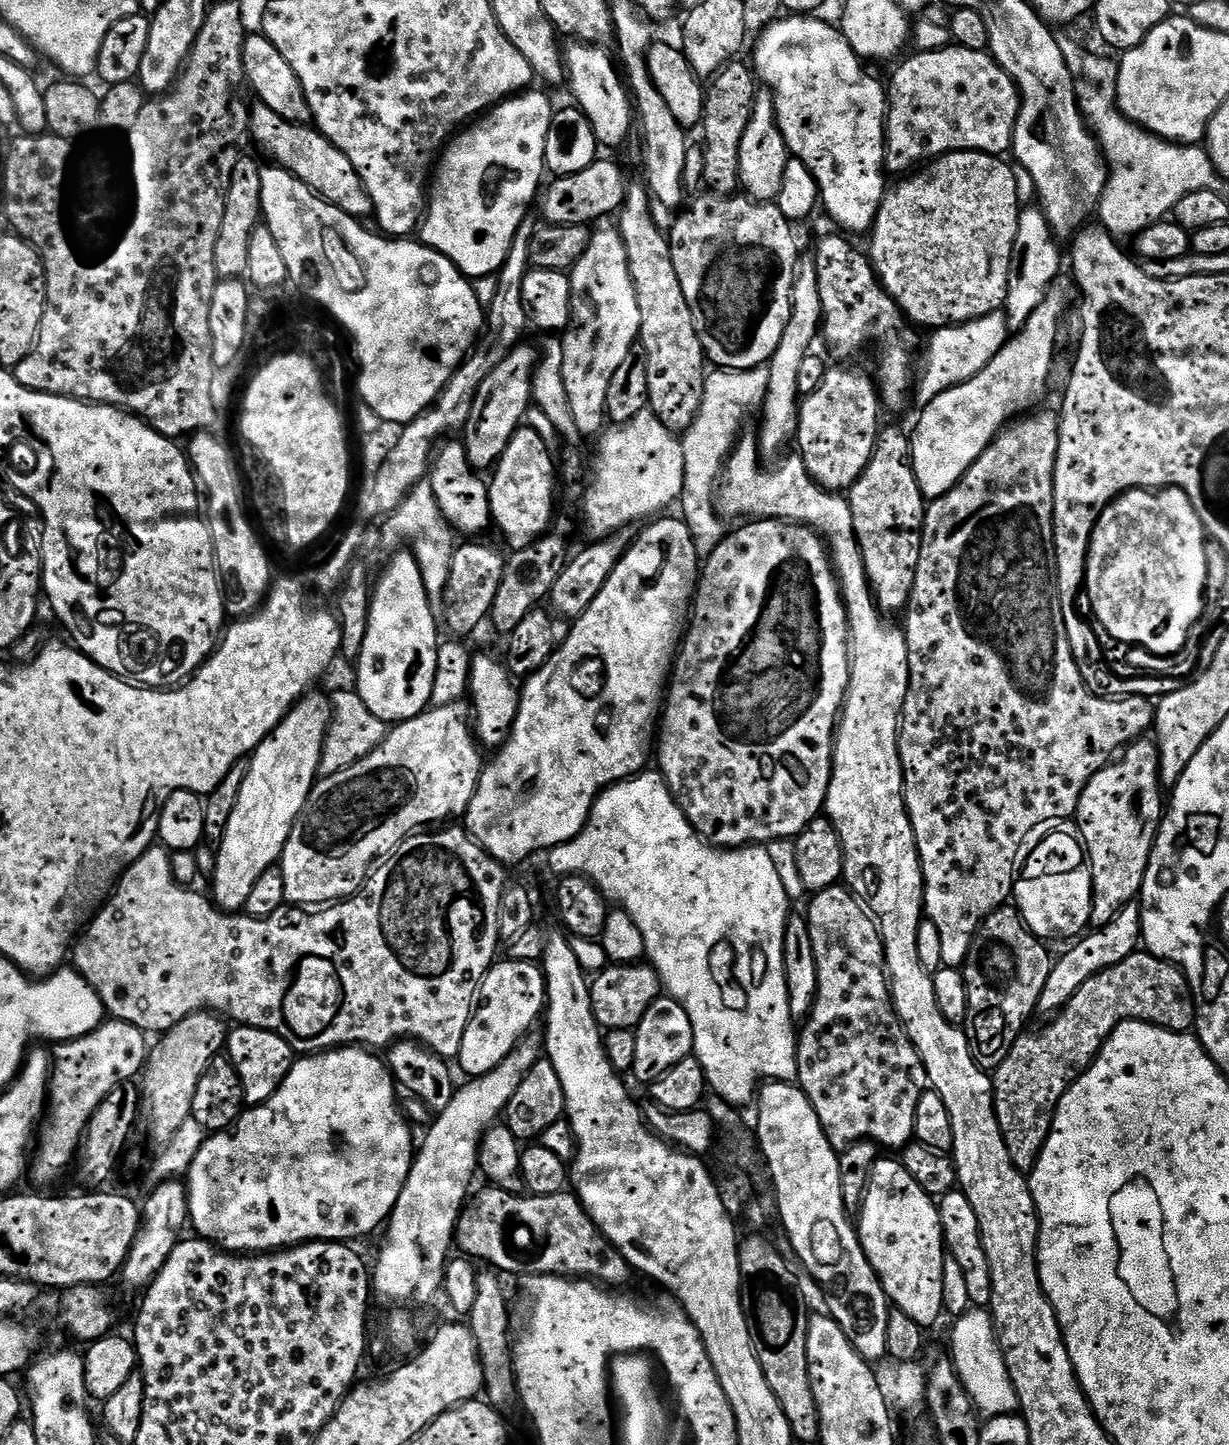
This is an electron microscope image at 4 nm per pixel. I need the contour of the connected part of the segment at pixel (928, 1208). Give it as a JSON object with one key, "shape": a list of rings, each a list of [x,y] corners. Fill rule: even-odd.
{"shape":[[[881,1158],[870,1170],[870,1182],[866,1186],[864,1203],[860,1206],[858,1219],[860,1219],[860,1224],[858,1220],[860,1244],[864,1247],[870,1266],[874,1266],[876,1277],[879,1278],[889,1301],[895,1308],[902,1310],[902,1314],[914,1318],[914,1322],[918,1322],[920,1328],[931,1329],[931,1324],[938,1323],[940,1316],[945,1315],[942,1298],[942,1270],[946,1249],[937,1201],[928,1196],[926,1190],[922,1190],[922,1186],[918,1186],[914,1178],[910,1178],[910,1174],[906,1174],[904,1165],[899,1159]]]}

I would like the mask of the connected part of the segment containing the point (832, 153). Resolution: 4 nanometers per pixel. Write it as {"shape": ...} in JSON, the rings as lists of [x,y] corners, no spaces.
{"shape":[[[788,14],[779,20],[775,20],[769,28],[764,29],[755,37],[756,49],[752,52],[751,67],[754,69],[755,79],[767,91],[772,93],[772,101],[776,107],[776,117],[778,118],[778,126],[782,130],[782,138],[786,142],[789,153],[795,159],[801,160],[810,170],[810,174],[814,174],[816,185],[820,191],[820,204],[822,208],[828,211],[828,216],[837,224],[837,229],[843,230],[845,233],[864,232],[871,233],[872,223],[876,221],[876,215],[880,209],[880,203],[884,201],[884,193],[886,185],[884,185],[884,176],[886,177],[886,169],[884,167],[884,126],[888,122],[888,93],[883,83],[879,84],[870,73],[864,69],[865,61],[857,56],[855,50],[850,46],[850,42],[843,36],[841,29],[834,23],[827,24],[821,17],[816,14]]]}

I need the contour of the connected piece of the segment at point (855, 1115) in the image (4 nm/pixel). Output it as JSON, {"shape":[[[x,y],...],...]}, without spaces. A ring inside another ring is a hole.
{"shape":[[[837,886],[815,893],[806,909],[814,962],[818,962],[818,990],[808,1019],[803,1021],[796,1042],[799,1088],[810,1098],[818,1122],[837,1153],[845,1152],[860,1140],[871,1140],[881,1149],[902,1150],[913,1143],[914,1114],[918,1102],[929,1087],[922,1058],[900,1025],[892,1004],[888,970],[884,966],[884,943],[880,929],[867,908],[847,887]]]}

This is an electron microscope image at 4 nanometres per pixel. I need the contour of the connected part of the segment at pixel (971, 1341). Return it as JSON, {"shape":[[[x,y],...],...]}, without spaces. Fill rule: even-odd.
{"shape":[[[969,1310],[955,1317],[952,1328],[952,1353],[950,1359],[960,1375],[962,1386],[968,1391],[976,1411],[981,1417],[1010,1416],[1017,1411],[1016,1391],[1010,1382],[1006,1362],[1000,1353],[996,1330],[991,1315],[984,1310]]]}

